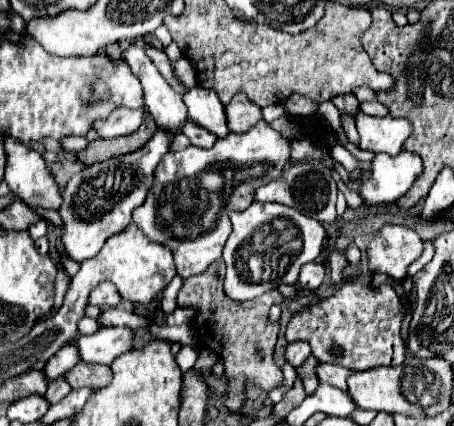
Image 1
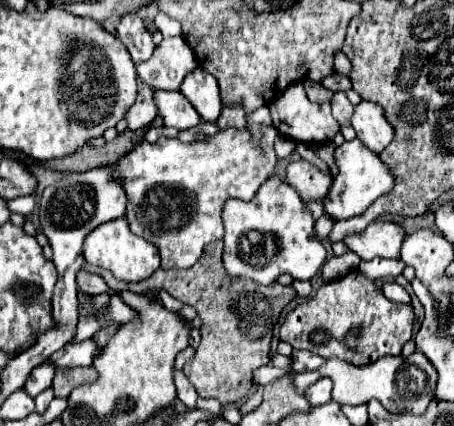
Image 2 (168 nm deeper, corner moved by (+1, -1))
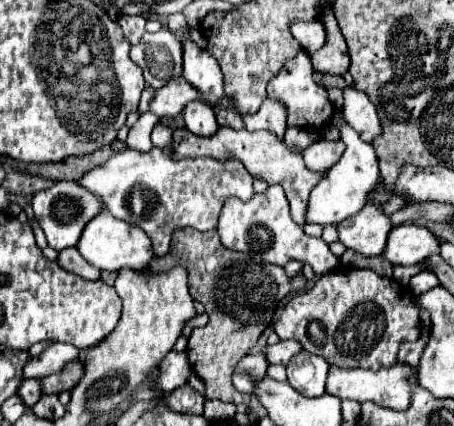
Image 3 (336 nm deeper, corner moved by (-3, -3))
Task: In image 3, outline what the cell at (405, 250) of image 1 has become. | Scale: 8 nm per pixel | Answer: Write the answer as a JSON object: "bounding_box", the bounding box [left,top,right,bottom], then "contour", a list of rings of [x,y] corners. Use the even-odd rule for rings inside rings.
{"bounding_box":[338,201,390,255],"contour":[[[372,201],[366,203],[356,215],[338,223],[340,241],[346,249],[362,255],[382,255],[390,231],[390,219]]]}

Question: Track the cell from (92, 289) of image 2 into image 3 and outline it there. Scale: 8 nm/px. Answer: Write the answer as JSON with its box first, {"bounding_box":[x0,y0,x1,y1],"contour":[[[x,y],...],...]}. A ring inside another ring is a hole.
{"bounding_box":[58,247,100,281],"contour":[[[68,247],[68,249],[60,251],[60,253],[58,253],[58,265],[64,267],[66,271],[72,271],[72,273],[76,273],[76,275],[88,279],[88,281],[100,279],[100,271],[98,271],[96,267],[92,267],[92,265],[76,251],[76,247]]]}

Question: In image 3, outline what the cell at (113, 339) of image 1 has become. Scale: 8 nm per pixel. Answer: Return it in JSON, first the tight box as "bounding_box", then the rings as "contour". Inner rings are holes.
{"bounding_box":[24,343,78,379],"contour":[[[52,343],[46,351],[42,351],[38,357],[34,357],[24,367],[24,379],[30,379],[30,377],[44,379],[56,371],[62,371],[64,363],[70,363],[76,359],[78,359],[76,347],[72,347],[68,343]]]}

